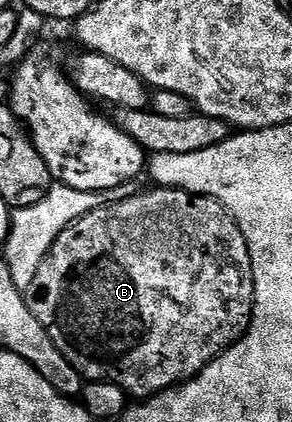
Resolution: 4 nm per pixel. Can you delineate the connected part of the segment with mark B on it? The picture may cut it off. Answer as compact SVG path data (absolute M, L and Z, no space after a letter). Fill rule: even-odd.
M158 186L153 190L155 192L142 192L139 196L127 195L120 202L92 210L88 215L81 216L76 223L68 225L48 250L44 262L40 262L40 270L36 270L36 278L32 278L32 286L24 290L28 310L36 322L48 330L48 338L56 342L56 350L64 354L66 361L77 370L83 381L115 384L123 388L130 398L149 398L160 392L169 392L171 388L197 376L217 356L245 336L254 316L252 258L248 254L248 242L240 226L230 217L230 211L210 196L196 196L182 188Z

